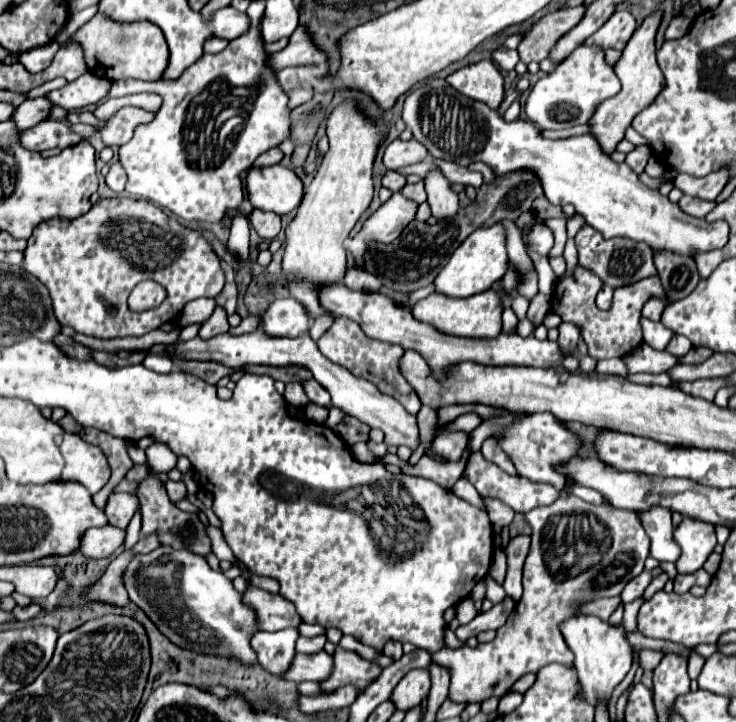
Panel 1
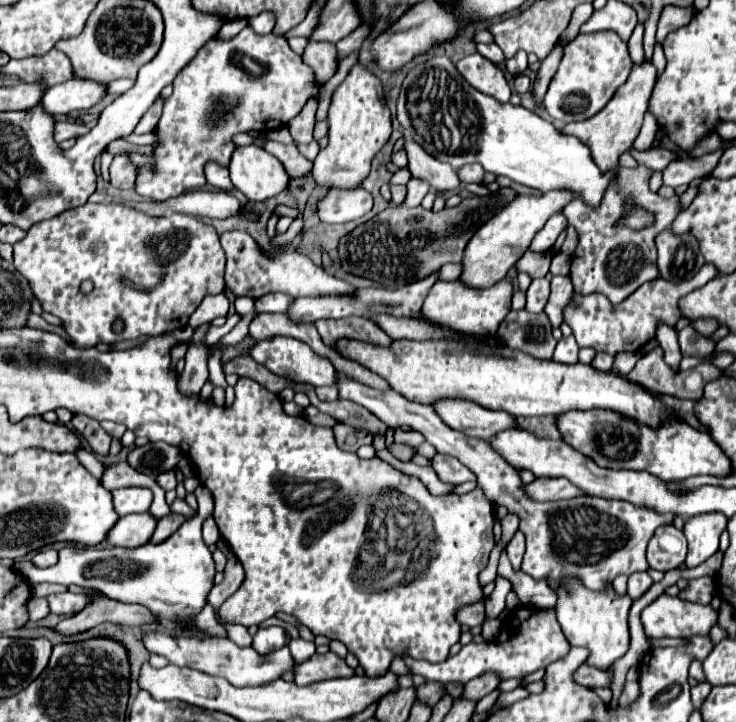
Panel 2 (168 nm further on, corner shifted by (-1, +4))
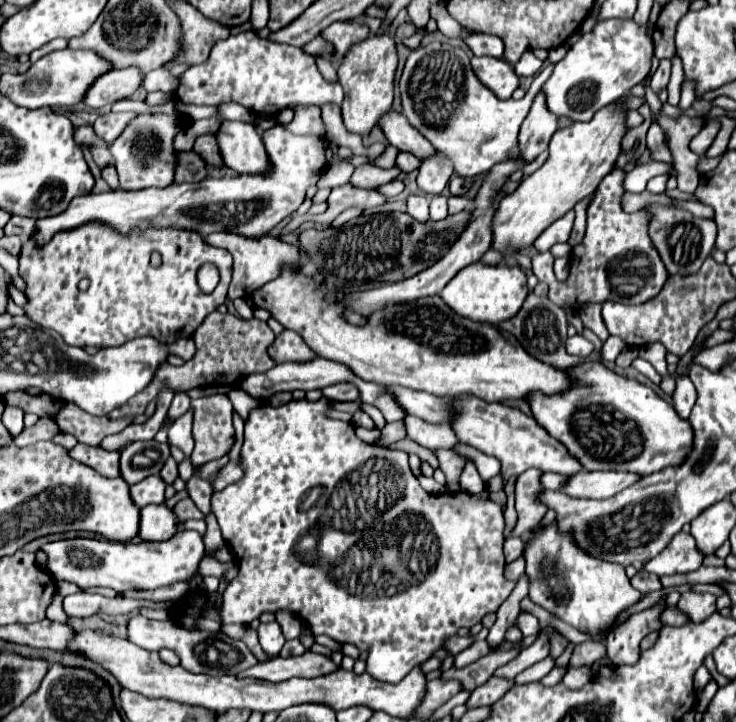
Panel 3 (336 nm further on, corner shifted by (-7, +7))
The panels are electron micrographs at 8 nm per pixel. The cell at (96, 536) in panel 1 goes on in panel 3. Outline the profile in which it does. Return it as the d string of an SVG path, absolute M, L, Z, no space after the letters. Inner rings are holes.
M149 504L141 510L141 522L139 522L139 538L147 542L161 542L169 540L177 530L177 518L171 508L167 506L155 506Z

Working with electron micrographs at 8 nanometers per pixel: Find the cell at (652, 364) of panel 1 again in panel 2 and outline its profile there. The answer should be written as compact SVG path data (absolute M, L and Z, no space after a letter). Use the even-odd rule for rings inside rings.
M685 327L679 331L679 345L683 355L695 355L695 357L707 357L715 351L715 341L697 333L693 327Z

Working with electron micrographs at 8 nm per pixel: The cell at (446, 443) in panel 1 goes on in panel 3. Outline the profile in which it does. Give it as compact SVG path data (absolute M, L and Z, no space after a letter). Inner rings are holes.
M471 460L465 462L465 468L463 468L461 476L459 476L459 484L461 484L461 490L469 492L469 494L485 490L485 482L481 480L481 476L479 476L479 472L477 472L477 468L475 468L475 464Z

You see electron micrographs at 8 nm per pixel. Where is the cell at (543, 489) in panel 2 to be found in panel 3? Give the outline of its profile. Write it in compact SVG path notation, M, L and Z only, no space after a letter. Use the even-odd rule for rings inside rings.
M577 472L561 488L571 498L611 498L641 476L631 472Z

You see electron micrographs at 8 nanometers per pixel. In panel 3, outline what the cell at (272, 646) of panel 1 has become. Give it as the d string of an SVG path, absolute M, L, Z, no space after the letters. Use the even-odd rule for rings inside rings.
M277 622L261 624L259 626L259 642L261 642L261 648L265 650L265 654L277 656L285 644L285 636L281 632L281 626Z

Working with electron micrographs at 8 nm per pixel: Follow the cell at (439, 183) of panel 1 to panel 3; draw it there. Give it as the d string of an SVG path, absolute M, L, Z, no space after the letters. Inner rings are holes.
M387 112L381 120L379 126L383 128L389 144L397 146L403 152L415 152L419 160L425 160L427 156L435 156L435 148L431 146L429 140L425 140L411 124L407 124L407 118L397 112Z

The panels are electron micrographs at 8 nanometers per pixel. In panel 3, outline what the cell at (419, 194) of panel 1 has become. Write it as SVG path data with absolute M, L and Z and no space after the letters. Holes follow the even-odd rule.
M439 194L431 200L430 208L430 219L433 221L439 221L448 216L448 204L447 198Z

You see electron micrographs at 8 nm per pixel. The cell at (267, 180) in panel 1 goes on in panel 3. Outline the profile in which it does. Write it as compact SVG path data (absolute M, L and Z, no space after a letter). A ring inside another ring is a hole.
M223 122L217 132L219 150L225 166L239 174L267 174L271 164L263 148L261 136L253 124L245 122Z

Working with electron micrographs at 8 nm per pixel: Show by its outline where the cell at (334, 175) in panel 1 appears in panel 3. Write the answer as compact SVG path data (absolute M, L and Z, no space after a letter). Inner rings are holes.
M369 36L367 40L355 44L347 56L343 58L341 66L337 68L339 84L345 90L345 100L341 104L341 116L347 132L369 136L371 130L377 126L383 114L391 110L393 92L395 92L395 70L397 70L397 52L395 42L391 36Z

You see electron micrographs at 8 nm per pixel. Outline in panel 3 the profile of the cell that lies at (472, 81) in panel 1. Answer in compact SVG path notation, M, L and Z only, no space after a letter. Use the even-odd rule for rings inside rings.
M481 56L481 58L471 58L471 66L475 76L501 100L511 98L515 88L519 86L519 76L515 74L513 66L507 64L505 60L491 58L491 56Z

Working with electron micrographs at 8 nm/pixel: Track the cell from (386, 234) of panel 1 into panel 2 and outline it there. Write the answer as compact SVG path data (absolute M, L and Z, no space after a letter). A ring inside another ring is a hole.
M411 179L407 183L407 207L419 207L419 203L423 201L423 197L429 193L429 183L425 179Z

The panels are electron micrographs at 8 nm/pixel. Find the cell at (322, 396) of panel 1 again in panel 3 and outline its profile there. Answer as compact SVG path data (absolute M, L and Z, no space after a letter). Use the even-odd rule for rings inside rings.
M335 384L335 386L329 386L329 388L323 388L323 396L337 400L337 402L359 400L359 390L353 384Z

